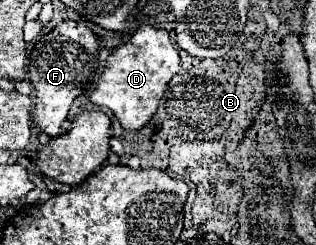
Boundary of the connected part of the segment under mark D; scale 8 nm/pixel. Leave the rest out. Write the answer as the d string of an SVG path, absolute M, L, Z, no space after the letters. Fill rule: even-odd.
M141 25L131 41L111 51L105 61L105 69L99 77L97 87L91 91L91 103L99 107L107 107L121 123L123 129L141 129L155 115L159 101L165 93L167 83L173 75L179 73L179 53L171 43L169 33L165 29L155 29L151 25Z

